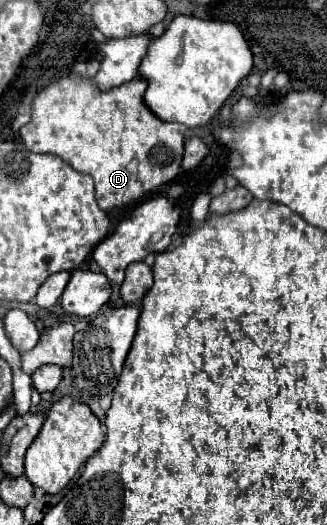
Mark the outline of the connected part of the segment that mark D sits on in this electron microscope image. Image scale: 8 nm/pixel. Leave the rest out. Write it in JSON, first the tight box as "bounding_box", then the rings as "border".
{"bounding_box":[19,72,189,210],"border":[[[69,72],[35,96],[31,122],[19,132],[21,140],[31,152],[57,154],[75,170],[91,174],[101,210],[121,208],[175,178],[189,130],[183,124],[157,118],[143,104],[145,88],[147,80],[135,78],[109,92],[101,92],[89,78]]]}

